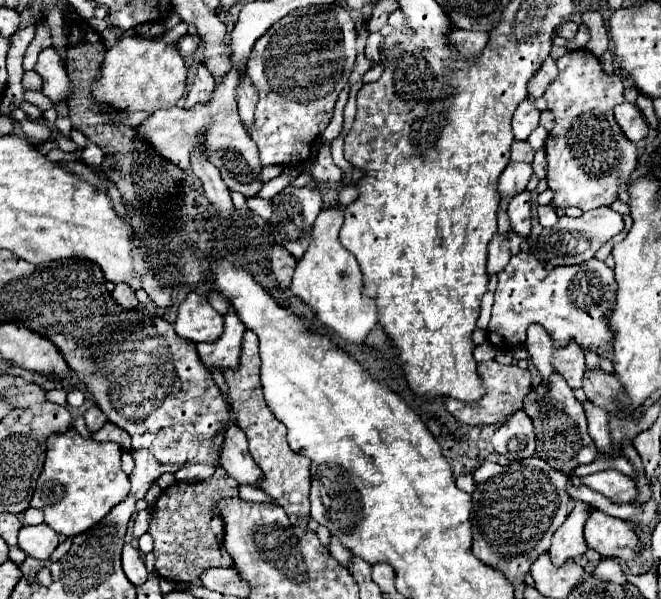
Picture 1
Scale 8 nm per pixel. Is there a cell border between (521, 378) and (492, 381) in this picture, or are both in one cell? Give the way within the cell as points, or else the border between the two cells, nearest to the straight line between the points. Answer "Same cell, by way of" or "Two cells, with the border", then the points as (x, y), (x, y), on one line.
Same cell, by way of (507, 378)

